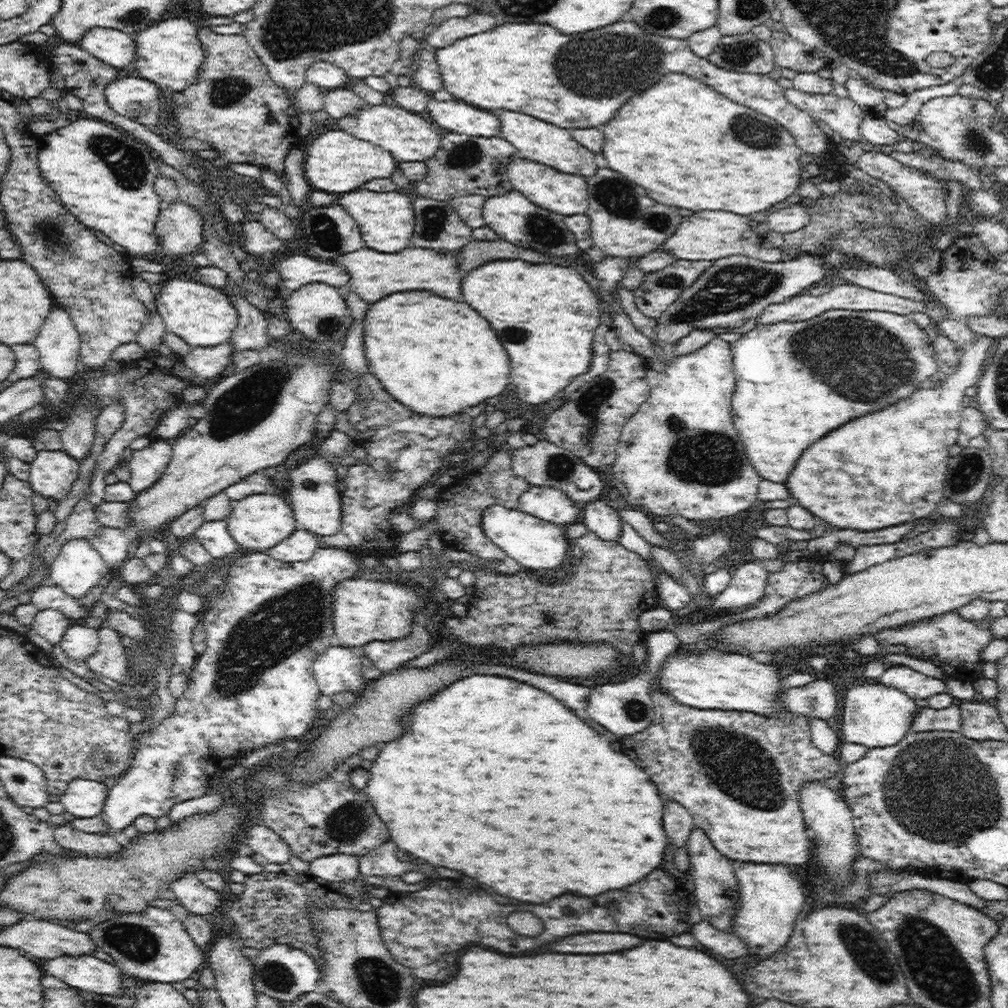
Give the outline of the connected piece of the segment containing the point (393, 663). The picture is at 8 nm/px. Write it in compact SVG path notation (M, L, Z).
M418 622L412 624L412 632L402 640L372 641L359 651L368 657L376 668L386 673L394 668L400 669L410 660L430 650L430 634Z

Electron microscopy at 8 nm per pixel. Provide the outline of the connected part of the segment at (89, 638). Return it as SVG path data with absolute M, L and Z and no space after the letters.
M76 621L65 630L60 645L68 658L85 662L96 652L99 642L99 630Z

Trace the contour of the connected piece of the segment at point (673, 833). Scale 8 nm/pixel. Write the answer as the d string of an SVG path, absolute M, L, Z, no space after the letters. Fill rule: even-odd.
M668 802L664 808L664 830L668 834L668 843L677 849L685 848L692 829L695 827L688 809L678 802Z

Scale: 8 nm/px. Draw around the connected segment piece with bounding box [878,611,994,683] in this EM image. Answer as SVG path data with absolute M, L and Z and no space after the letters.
M952 611L938 617L907 622L900 628L880 630L878 642L882 646L890 646L890 644L905 646L905 650L908 650L906 654L911 657L917 656L923 660L930 660L945 672L947 678L964 680L964 682L968 680L972 683L976 678L983 676L982 666L984 666L985 661L980 652L994 640L994 636L990 632L990 624L992 624L993 619L993 617L988 616L981 621L972 622L962 619L958 616L957 611Z

